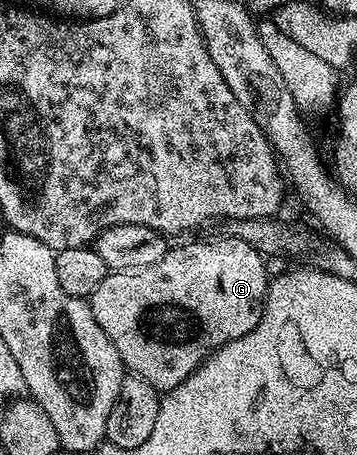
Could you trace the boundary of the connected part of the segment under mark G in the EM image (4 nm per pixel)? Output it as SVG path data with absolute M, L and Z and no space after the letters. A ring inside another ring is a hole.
M233 237L221 238L211 243L171 246L156 265L148 265L143 271L107 273L96 293L90 295L88 302L92 317L96 317L96 325L104 329L108 341L116 345L123 368L129 374L148 381L159 393L179 387L212 352L228 345L228 341L236 341L236 337L252 333L266 308L267 260L244 241Z

